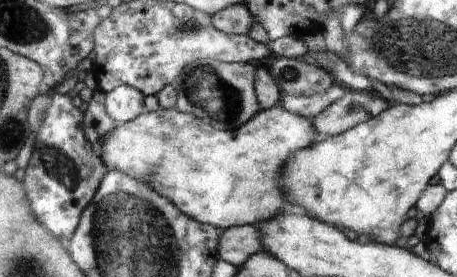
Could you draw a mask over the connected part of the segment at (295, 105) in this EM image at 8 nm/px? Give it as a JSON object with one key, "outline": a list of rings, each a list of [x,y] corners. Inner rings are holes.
{"outline":[[[337,83],[328,89],[328,93],[316,93],[312,97],[283,95],[280,103],[300,117],[312,119],[322,113],[328,105],[338,101],[345,94],[345,90],[343,85]]]}

